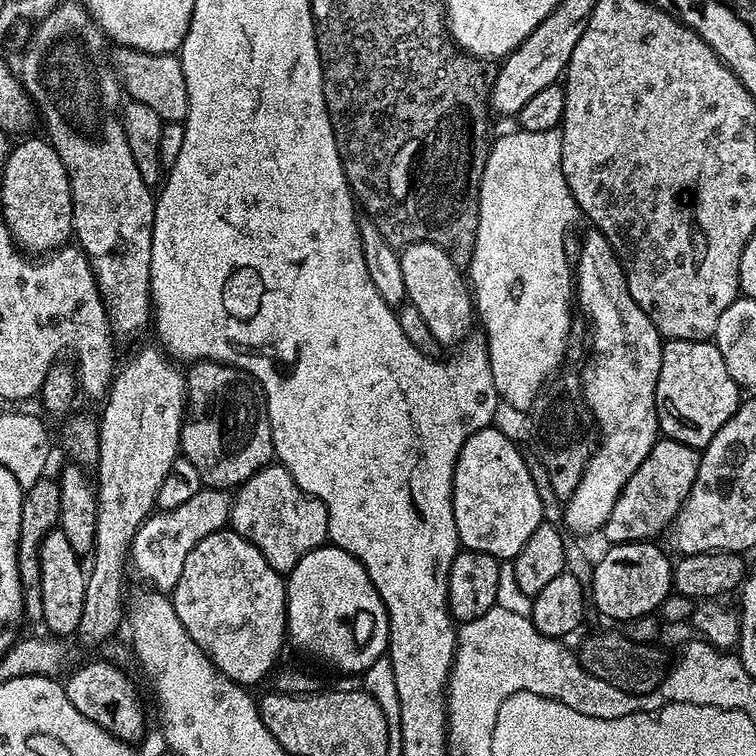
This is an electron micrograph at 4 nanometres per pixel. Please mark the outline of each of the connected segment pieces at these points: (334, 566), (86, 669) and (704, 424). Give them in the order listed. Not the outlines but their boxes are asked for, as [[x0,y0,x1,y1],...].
[[286,546,388,674],[63,658,144,742],[656,340,742,450]]

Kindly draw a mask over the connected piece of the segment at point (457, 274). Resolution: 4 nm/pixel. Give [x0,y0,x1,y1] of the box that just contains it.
[400,244,474,346]

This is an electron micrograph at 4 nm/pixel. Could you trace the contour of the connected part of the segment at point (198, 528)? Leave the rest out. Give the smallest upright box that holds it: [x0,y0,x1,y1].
[131,487,233,593]

